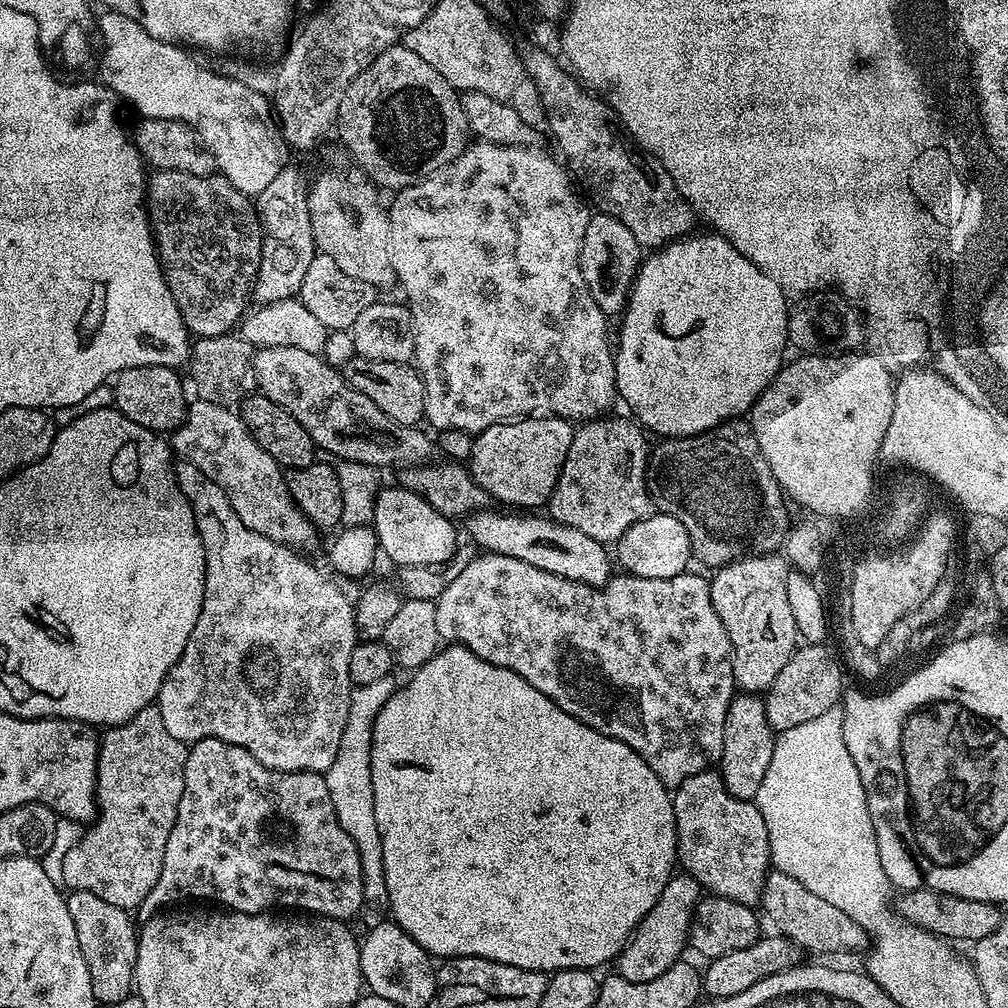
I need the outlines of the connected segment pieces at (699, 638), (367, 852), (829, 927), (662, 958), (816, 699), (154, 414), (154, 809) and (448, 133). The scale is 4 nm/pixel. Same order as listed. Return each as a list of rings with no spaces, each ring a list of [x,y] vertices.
[[[489,552],[475,555],[466,566],[466,570],[462,570],[462,574],[458,574],[458,578],[454,578],[454,582],[450,582],[446,590],[442,590],[442,594],[435,600],[434,619],[441,641],[460,644],[478,654],[478,658],[526,678],[526,682],[530,682],[534,690],[546,694],[546,698],[550,698],[558,707],[566,710],[566,714],[578,718],[586,726],[618,742],[626,742],[626,746],[630,746],[630,750],[634,750],[643,758],[646,766],[650,766],[650,770],[658,774],[658,778],[668,789],[675,790],[679,784],[686,782],[686,778],[694,778],[694,774],[702,774],[719,765],[722,734],[726,730],[726,714],[736,688],[736,679],[732,676],[732,643],[726,634],[726,626],[722,626],[718,610],[714,610],[709,581],[695,576],[694,572],[689,570],[674,578],[638,578],[616,574],[604,587],[591,588],[588,584],[567,580],[546,570],[538,570],[538,566],[518,562],[518,558]]]
[[[394,674],[355,685],[351,692],[350,709],[346,729],[342,732],[338,755],[324,773],[324,781],[330,792],[339,825],[353,838],[362,860],[363,894],[365,903],[371,908],[387,911],[389,895],[386,891],[385,870],[382,863],[382,840],[374,815],[374,788],[370,780],[370,750],[373,748],[373,728],[378,712],[393,696],[398,687]]]
[[[772,870],[769,871],[768,877],[764,880],[764,889],[760,895],[760,904],[762,905],[762,912],[764,908],[763,915],[766,917],[768,915],[768,920],[773,924],[775,931],[779,935],[786,937],[787,940],[792,940],[800,949],[805,953],[808,952],[860,952],[863,953],[865,949],[869,947],[870,944],[870,933],[866,931],[862,926],[858,926],[858,922],[854,922],[854,918],[847,917],[846,914],[842,914],[842,910],[838,910],[838,906],[832,905],[830,902],[824,901],[822,898],[818,898],[818,894],[813,894],[811,890],[806,890],[806,886],[802,886],[802,882],[797,882],[795,878],[790,878],[790,874],[782,874],[781,872]]]
[[[673,874],[666,882],[666,890],[654,902],[650,914],[642,918],[642,922],[627,946],[620,951],[614,961],[615,975],[626,978],[626,982],[650,982],[650,978],[658,978],[658,974],[666,974],[670,966],[681,963],[683,952],[686,952],[688,931],[696,903],[702,898],[702,889],[694,877],[687,874]]]
[[[804,644],[797,647],[790,662],[782,668],[768,688],[764,704],[767,721],[774,732],[779,734],[786,729],[794,729],[795,726],[810,722],[811,719],[837,707],[841,701],[845,691],[842,670],[826,649],[824,644]]]
[[[134,366],[117,372],[111,385],[114,406],[130,422],[146,426],[151,432],[171,434],[188,419],[189,397],[184,397],[181,373],[166,366]]]
[[[156,706],[138,710],[134,718],[125,724],[109,727],[105,732],[108,733],[99,737],[100,753],[96,763],[98,815],[91,821],[78,846],[73,846],[70,854],[66,854],[66,862],[62,862],[63,887],[74,892],[90,890],[90,894],[114,906],[135,910],[146,894],[154,890],[154,882],[158,882],[158,874],[162,874],[166,842],[170,838],[170,830],[174,830],[176,807],[178,802],[182,802],[188,748],[185,741],[174,738],[174,734],[166,730],[166,722],[162,722],[162,714]]]
[[[397,42],[387,48],[350,86],[346,86],[346,94],[342,98],[342,106],[338,110],[335,131],[340,132],[340,140],[344,148],[353,156],[355,165],[372,179],[373,184],[381,189],[399,190],[417,184],[425,176],[444,168],[454,158],[458,158],[470,143],[470,131],[466,114],[461,108],[461,97],[434,66],[422,62],[414,50],[405,48]]]

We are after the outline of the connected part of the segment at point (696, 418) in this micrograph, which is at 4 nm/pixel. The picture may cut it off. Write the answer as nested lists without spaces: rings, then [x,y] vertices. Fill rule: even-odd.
[[[715,230],[708,232],[693,231],[683,236],[680,240],[674,240],[664,247],[649,251],[640,261],[640,268],[636,271],[636,281],[632,283],[632,293],[628,296],[628,306],[622,313],[620,324],[620,341],[615,341],[614,355],[616,357],[616,390],[621,401],[632,407],[631,415],[649,433],[657,432],[657,437],[671,438],[673,436],[696,436],[710,428],[716,428],[720,424],[740,418],[743,414],[751,413],[752,405],[756,399],[766,390],[768,383],[780,373],[786,363],[784,347],[789,347],[788,338],[788,311],[786,310],[786,298],[782,298],[782,286],[770,278],[770,274],[762,274],[750,258],[738,254],[734,246],[725,237]]]

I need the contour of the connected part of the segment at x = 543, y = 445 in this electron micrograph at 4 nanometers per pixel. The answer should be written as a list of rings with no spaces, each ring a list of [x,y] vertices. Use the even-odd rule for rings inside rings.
[[[530,416],[495,424],[473,439],[472,456],[466,461],[466,467],[474,482],[478,482],[478,486],[482,486],[482,490],[486,490],[493,501],[501,500],[504,503],[501,505],[511,506],[516,510],[543,509],[552,496],[558,474],[566,462],[573,431],[573,425],[560,416]]]

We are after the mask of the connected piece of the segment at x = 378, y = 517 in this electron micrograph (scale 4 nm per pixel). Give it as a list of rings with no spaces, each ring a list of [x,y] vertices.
[[[384,486],[376,493],[374,518],[370,527],[376,533],[379,551],[383,555],[385,552],[396,566],[446,562],[458,547],[456,528],[452,524],[455,523],[449,517],[438,514],[430,502],[410,490],[399,486]]]

